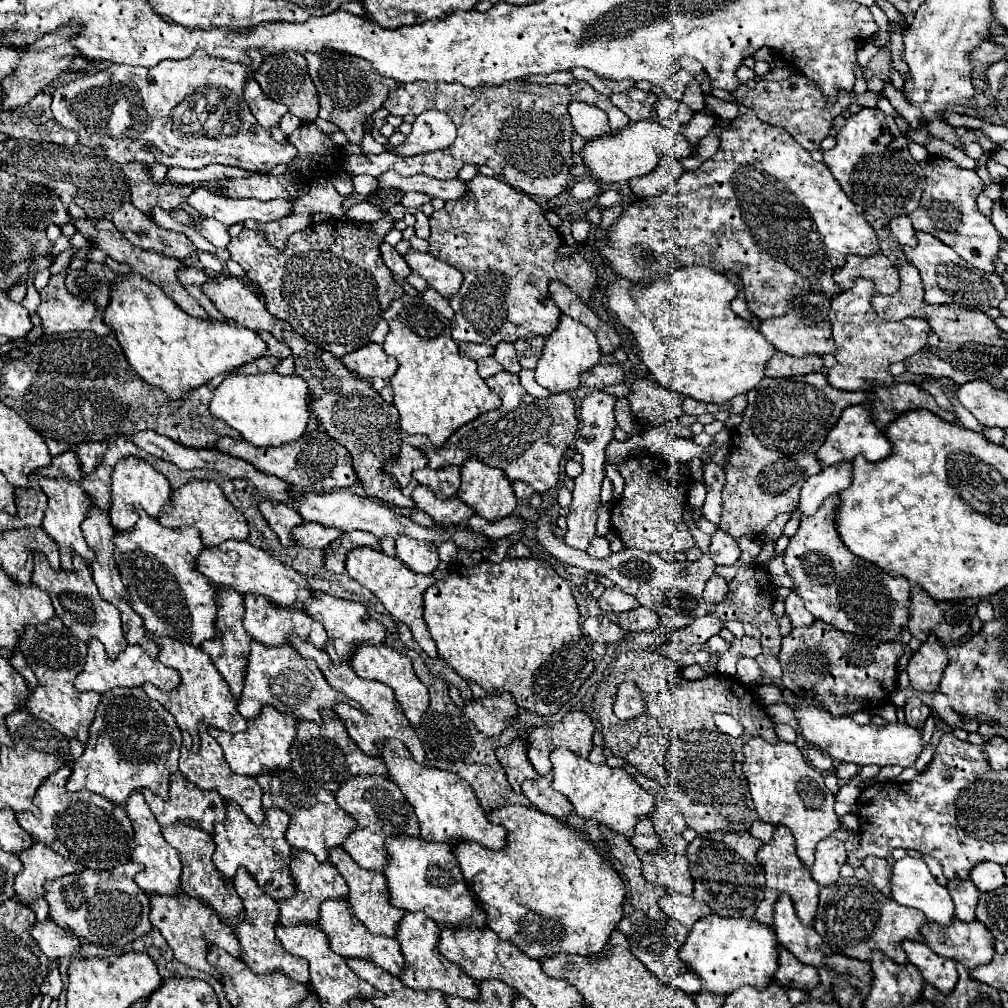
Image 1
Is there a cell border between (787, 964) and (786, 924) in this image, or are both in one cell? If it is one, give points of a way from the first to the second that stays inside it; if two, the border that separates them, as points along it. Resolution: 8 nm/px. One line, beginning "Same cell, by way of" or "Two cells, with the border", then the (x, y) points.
Two cells, with the border (779, 943), (792, 952), (801, 963), (809, 964), (817, 969)

